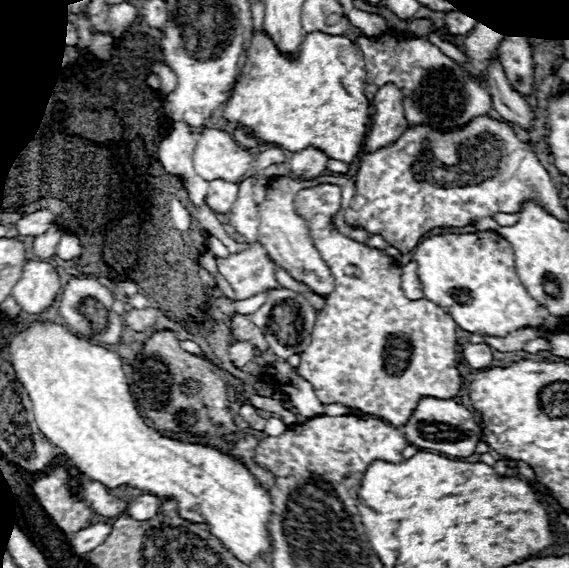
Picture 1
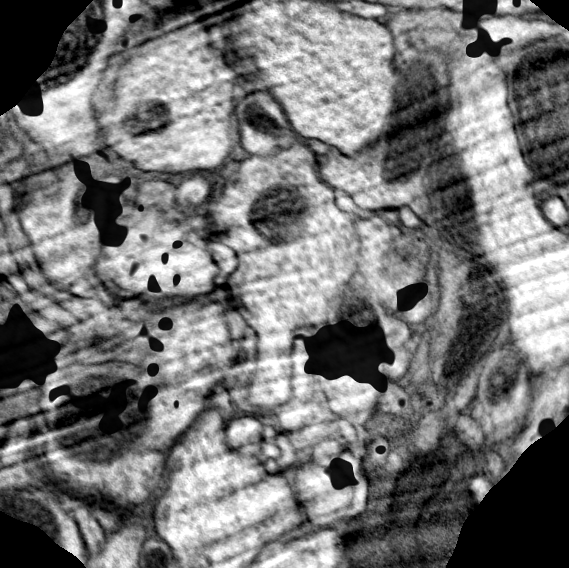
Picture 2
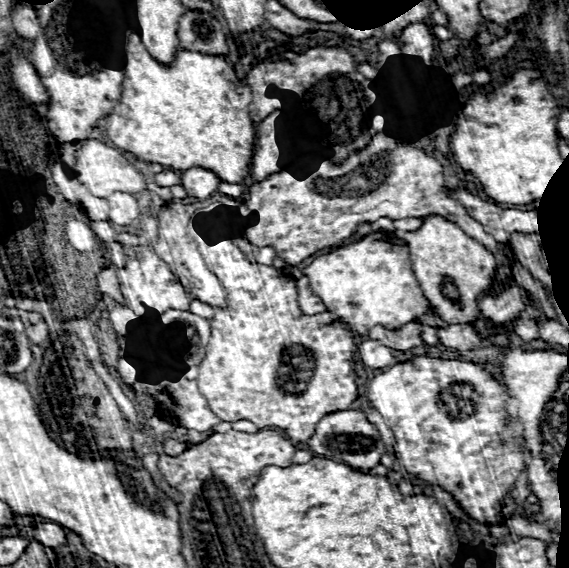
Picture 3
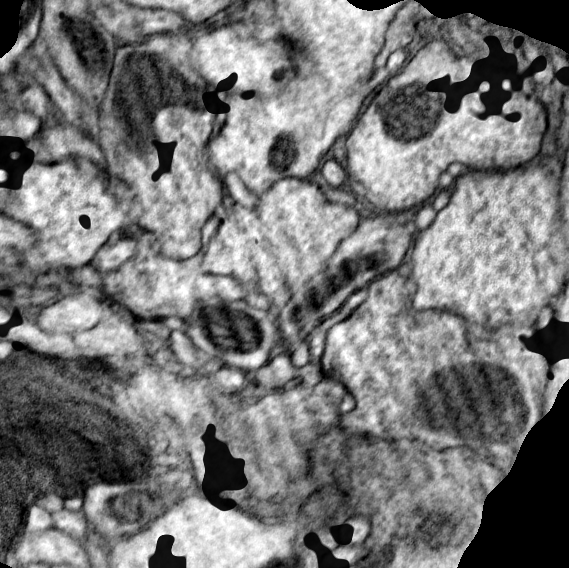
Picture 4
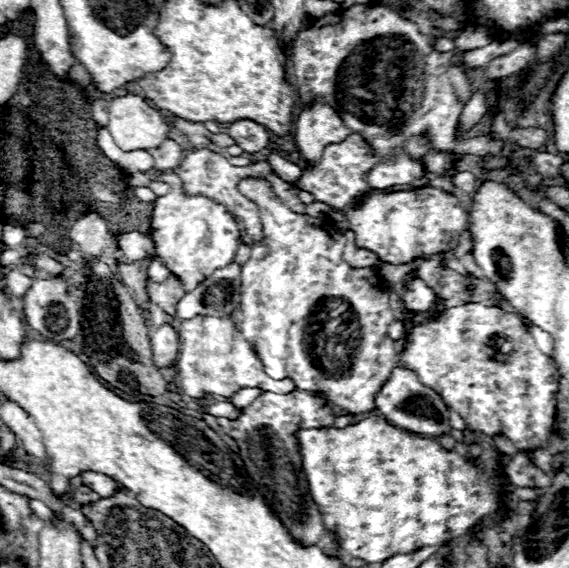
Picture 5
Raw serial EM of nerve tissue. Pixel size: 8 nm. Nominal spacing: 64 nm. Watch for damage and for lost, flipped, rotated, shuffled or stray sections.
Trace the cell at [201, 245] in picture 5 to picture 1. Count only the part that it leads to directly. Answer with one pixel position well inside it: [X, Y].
[250, 273]

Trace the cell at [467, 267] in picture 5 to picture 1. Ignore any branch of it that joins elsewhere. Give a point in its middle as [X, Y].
[566, 344]

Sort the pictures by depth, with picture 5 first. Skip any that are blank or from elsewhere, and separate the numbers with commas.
5, 2, 3, 1, 4

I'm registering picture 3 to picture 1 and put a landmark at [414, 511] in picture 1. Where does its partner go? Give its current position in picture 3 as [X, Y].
[311, 517]

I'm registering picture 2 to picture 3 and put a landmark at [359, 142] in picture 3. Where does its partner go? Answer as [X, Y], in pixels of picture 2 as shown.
[90, 381]

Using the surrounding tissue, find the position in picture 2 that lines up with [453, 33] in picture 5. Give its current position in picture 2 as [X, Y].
[24, 416]

